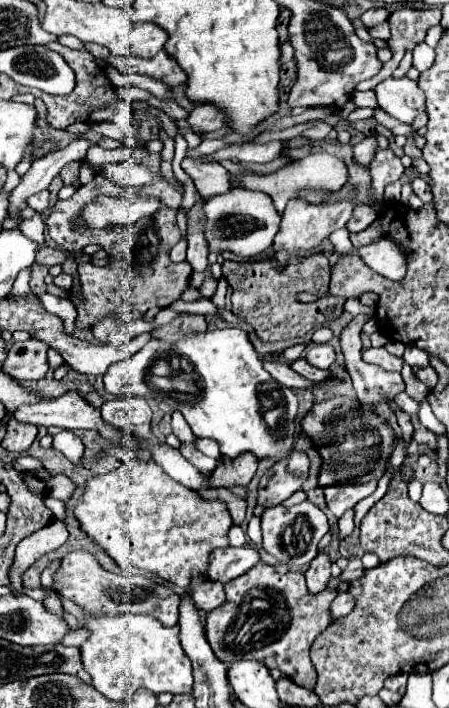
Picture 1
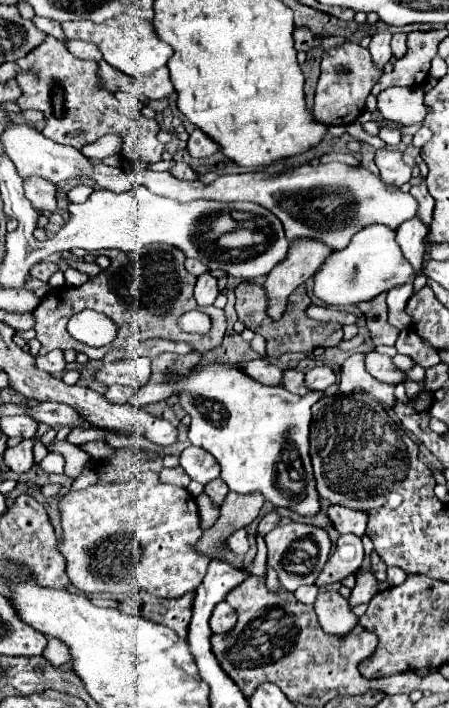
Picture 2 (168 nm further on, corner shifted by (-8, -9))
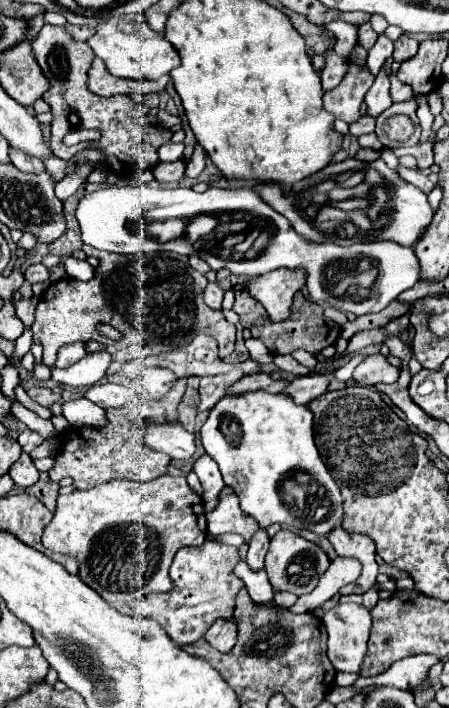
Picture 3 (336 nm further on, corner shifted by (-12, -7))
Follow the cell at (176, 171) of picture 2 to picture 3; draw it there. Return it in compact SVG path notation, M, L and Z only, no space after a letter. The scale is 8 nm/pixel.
M176 159L176 161L158 163L152 169L152 173L154 173L154 179L158 183L174 183L174 181L180 181L184 177L184 167L186 167L186 163L182 159Z

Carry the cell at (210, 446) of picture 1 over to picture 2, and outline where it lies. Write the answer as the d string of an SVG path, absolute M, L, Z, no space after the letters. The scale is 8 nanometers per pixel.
M190 445L188 449L182 451L180 455L180 465L182 469L190 475L190 479L200 481L202 485L216 479L220 475L220 465L218 461L204 449L198 449Z

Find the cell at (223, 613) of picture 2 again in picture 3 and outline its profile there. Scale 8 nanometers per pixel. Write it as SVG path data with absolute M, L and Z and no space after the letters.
M216 621L204 635L204 639L218 649L220 653L230 653L236 643L236 623L234 621Z

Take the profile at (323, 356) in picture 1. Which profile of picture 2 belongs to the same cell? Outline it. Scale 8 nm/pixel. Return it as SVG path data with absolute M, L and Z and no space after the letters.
M318 365L306 373L306 385L312 391L326 391L336 383L336 375L328 365Z

